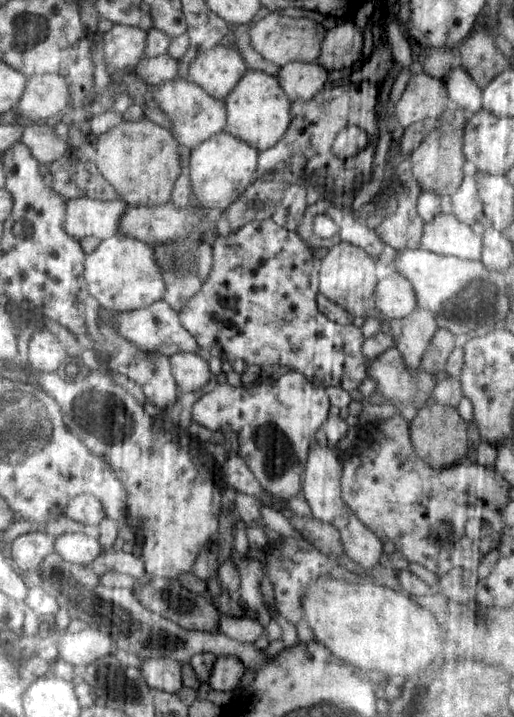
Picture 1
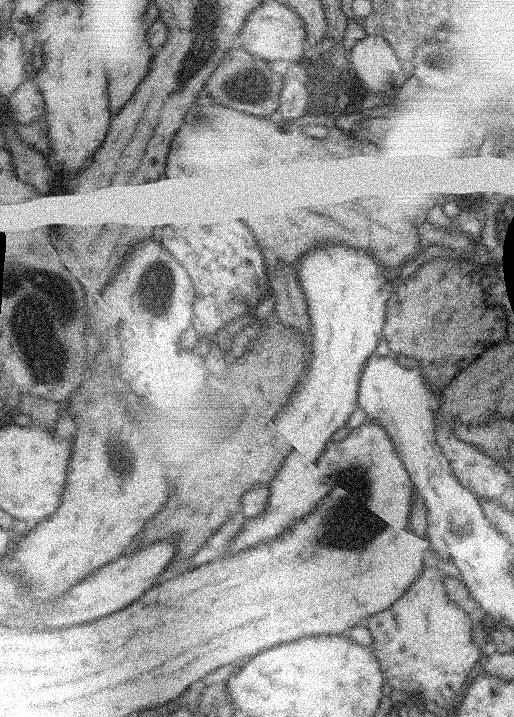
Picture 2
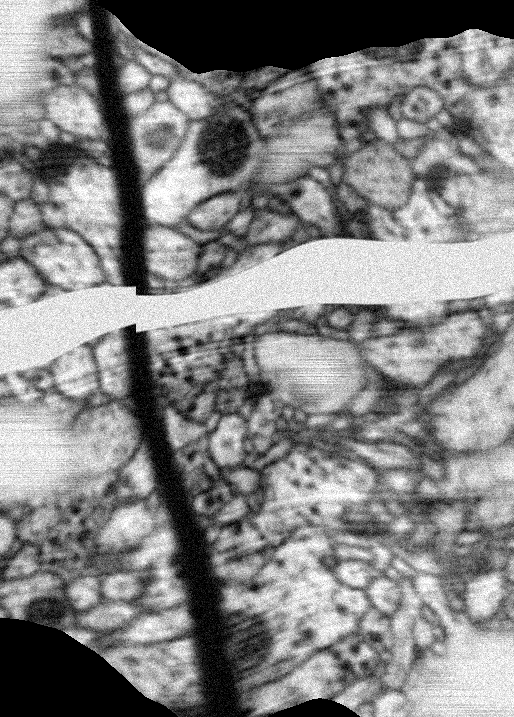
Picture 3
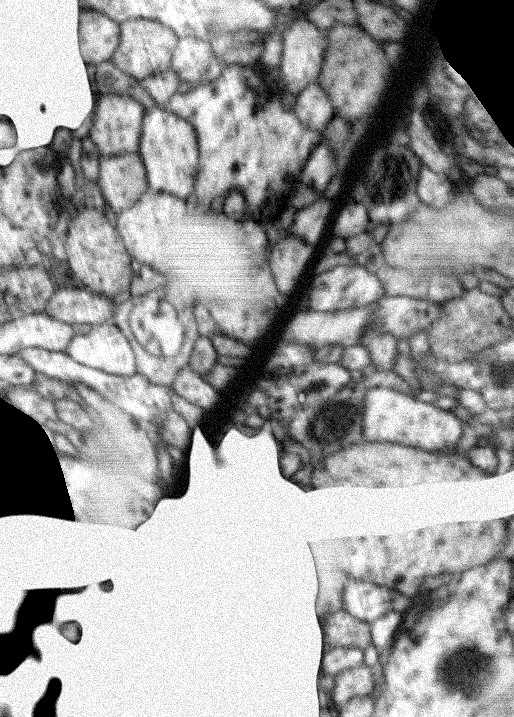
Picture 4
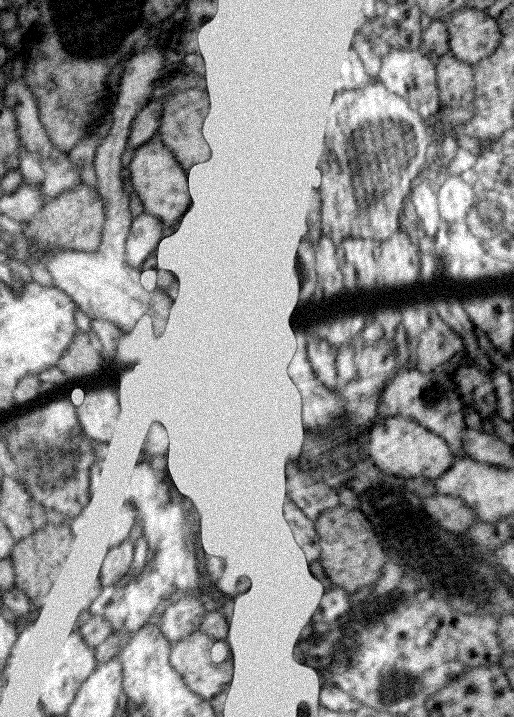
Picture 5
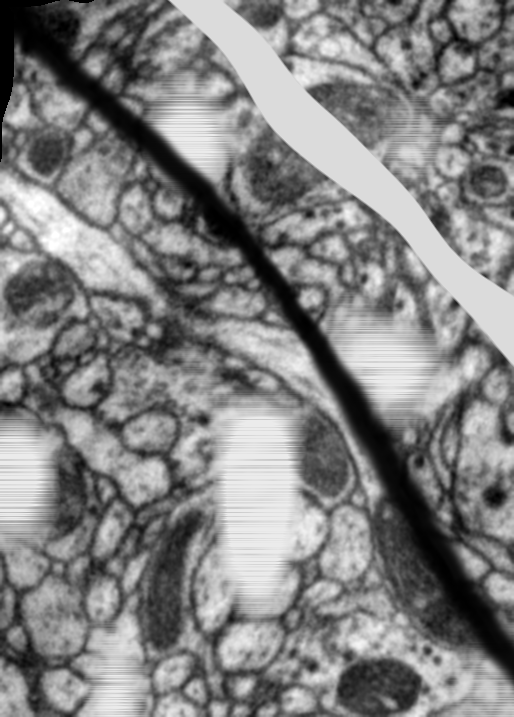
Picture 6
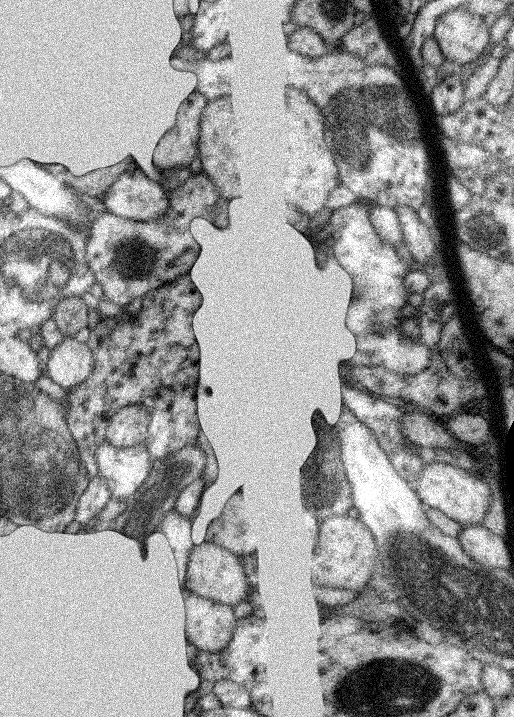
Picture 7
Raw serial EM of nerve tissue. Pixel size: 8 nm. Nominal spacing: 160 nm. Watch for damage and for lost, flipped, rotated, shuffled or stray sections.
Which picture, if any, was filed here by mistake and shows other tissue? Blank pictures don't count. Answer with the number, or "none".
2

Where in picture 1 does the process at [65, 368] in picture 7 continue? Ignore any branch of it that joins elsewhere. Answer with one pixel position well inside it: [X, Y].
[395, 298]

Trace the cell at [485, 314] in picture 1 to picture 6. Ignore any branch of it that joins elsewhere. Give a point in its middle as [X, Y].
[145, 480]

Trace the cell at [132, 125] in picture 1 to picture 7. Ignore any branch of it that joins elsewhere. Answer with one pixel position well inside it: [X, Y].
[344, 556]

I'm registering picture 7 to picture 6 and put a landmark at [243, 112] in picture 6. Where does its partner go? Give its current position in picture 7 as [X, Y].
[342, 78]

